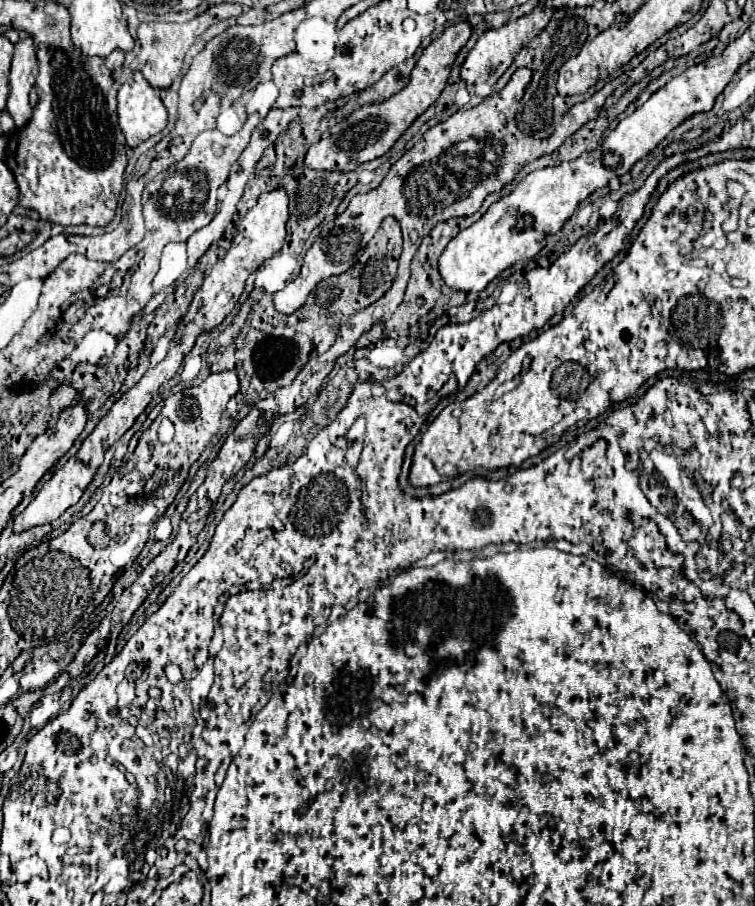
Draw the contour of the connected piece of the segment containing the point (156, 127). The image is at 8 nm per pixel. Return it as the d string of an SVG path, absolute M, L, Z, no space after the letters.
M134 72L132 80L118 90L118 122L130 148L162 132L168 124L168 114L158 90L154 90L140 72Z

